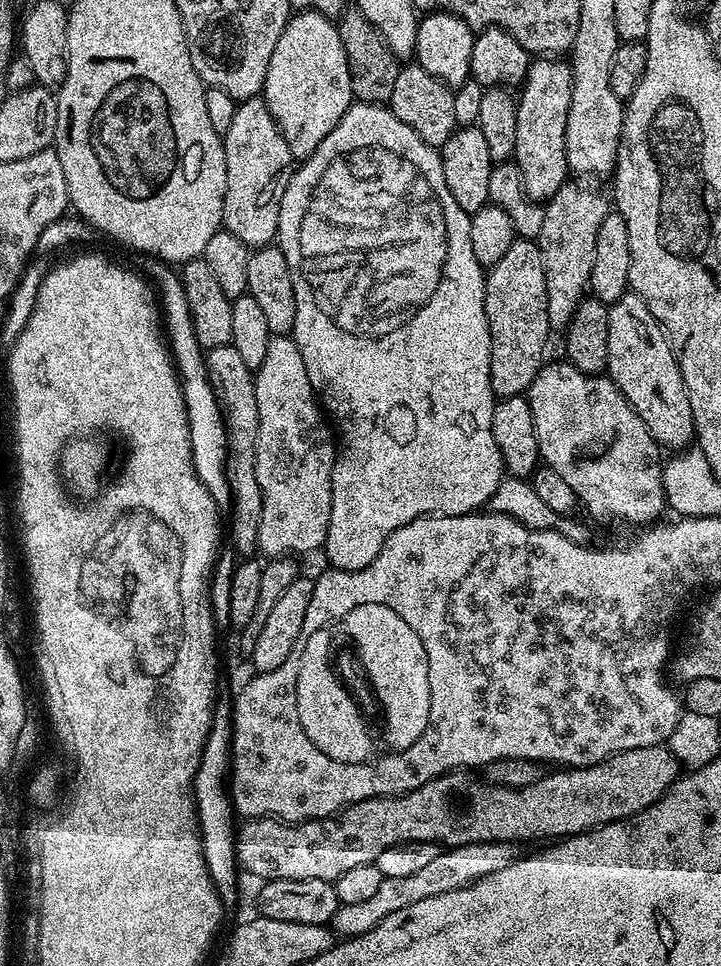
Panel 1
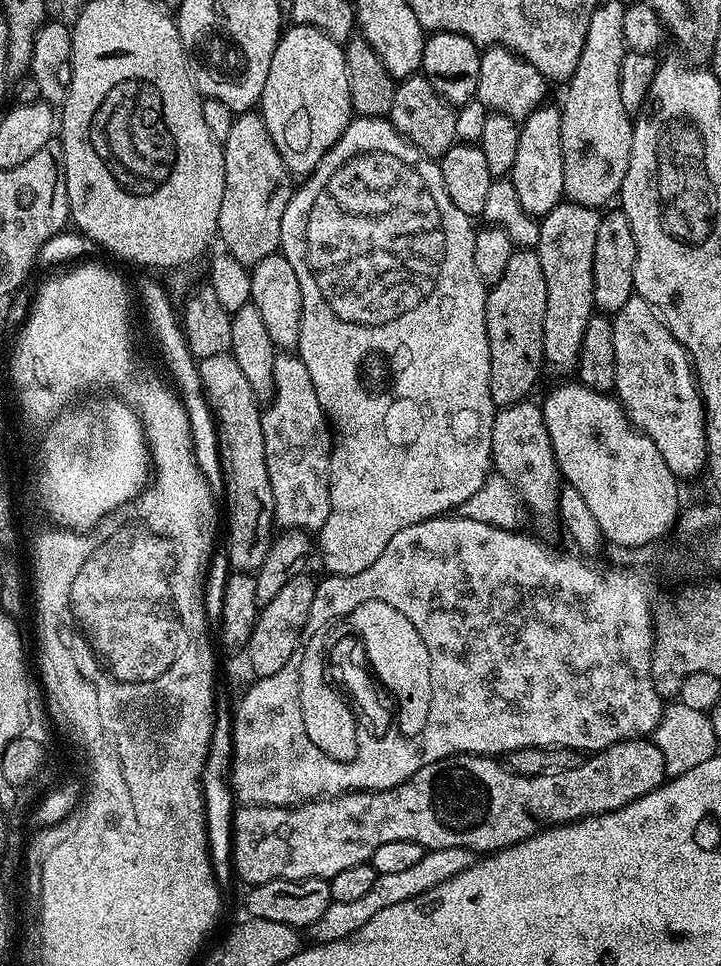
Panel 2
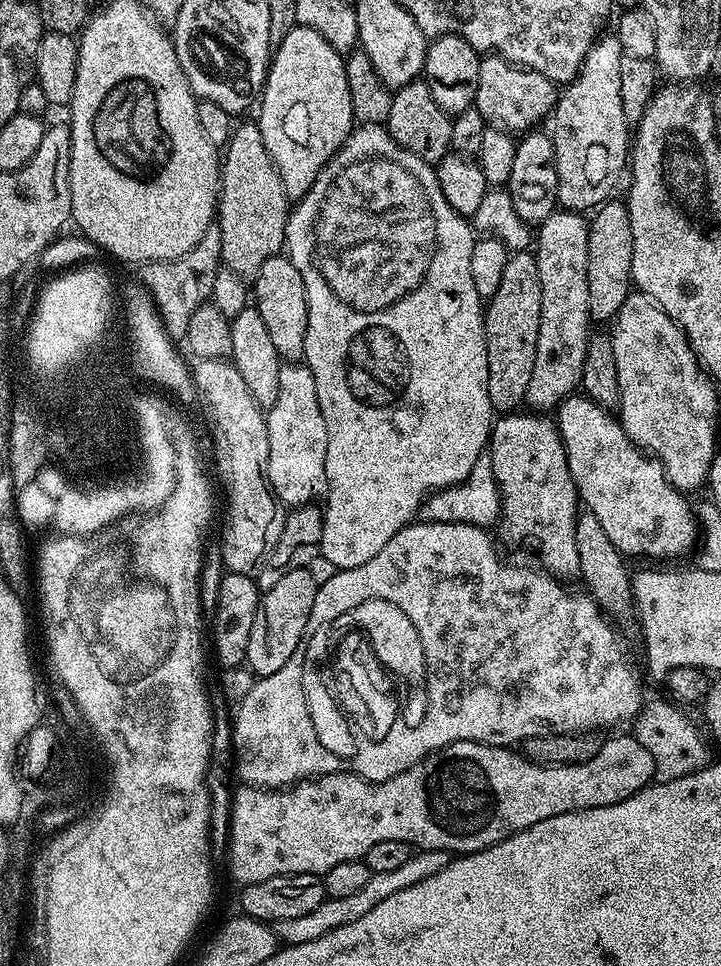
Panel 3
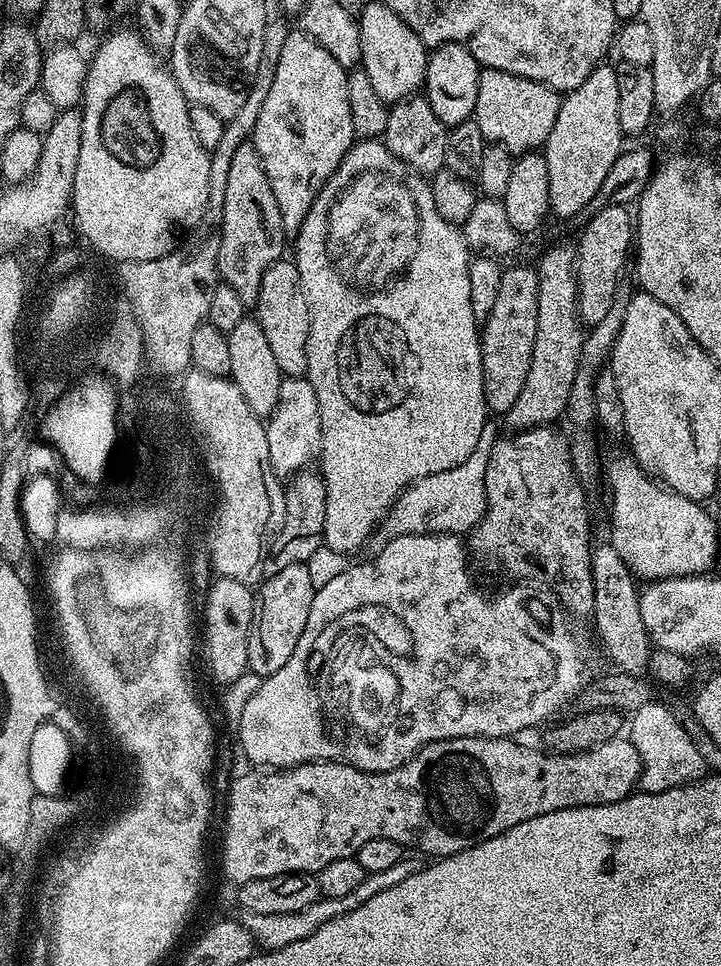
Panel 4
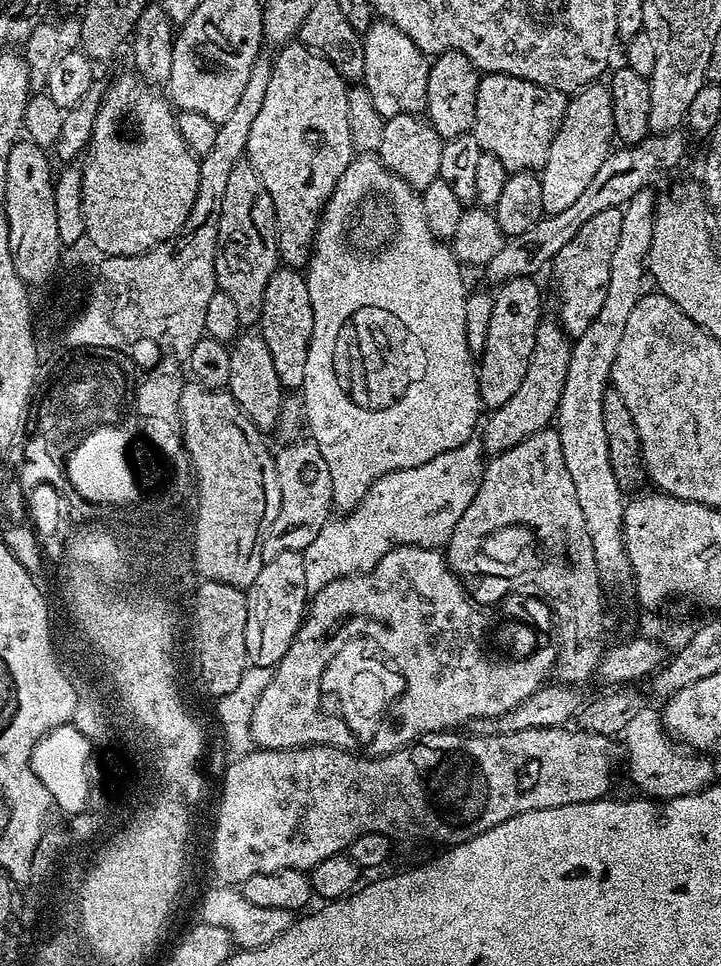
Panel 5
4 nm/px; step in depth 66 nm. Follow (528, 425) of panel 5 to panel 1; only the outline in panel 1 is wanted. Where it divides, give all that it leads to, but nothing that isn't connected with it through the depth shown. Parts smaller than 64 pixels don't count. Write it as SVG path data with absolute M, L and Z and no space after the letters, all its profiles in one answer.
M565 182L544 204L546 218L538 237L546 274L546 310L553 329L563 329L578 310L592 283L594 253L598 251L598 229L610 211L610 200L584 184Z

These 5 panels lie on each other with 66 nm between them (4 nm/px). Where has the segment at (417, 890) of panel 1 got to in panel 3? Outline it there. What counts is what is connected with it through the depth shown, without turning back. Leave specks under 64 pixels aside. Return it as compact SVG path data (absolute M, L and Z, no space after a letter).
M423 850L413 851L412 856L406 860L398 870L389 870L383 874L374 872L370 882L362 886L355 894L350 894L346 898L325 898L325 900L310 910L310 914L302 914L302 918L286 918L285 920L275 921L274 927L281 945L301 944L302 942L314 942L314 938L322 938L322 934L330 934L330 930L338 930L338 926L346 926L348 922L358 922L358 918L370 914L378 902L385 901L392 894L398 894L398 890L406 890L408 886L418 886L426 878L438 874L449 862L449 853L442 850Z

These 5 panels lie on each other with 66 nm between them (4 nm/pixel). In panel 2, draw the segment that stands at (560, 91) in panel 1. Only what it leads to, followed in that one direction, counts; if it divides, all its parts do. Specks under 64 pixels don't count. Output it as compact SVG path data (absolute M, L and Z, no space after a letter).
M536 107L520 124L518 155L514 157L510 173L512 185L518 193L518 202L522 202L522 208L537 218L544 217L565 199L560 108L546 107Z

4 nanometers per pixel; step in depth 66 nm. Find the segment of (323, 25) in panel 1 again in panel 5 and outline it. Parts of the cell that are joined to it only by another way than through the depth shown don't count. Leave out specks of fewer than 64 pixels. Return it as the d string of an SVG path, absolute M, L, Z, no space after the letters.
M289 42L277 52L266 99L250 130L246 160L262 178L262 186L274 202L279 259L287 267L300 270L312 253L312 239L324 204L354 158L346 118L349 85L326 58L302 43Z

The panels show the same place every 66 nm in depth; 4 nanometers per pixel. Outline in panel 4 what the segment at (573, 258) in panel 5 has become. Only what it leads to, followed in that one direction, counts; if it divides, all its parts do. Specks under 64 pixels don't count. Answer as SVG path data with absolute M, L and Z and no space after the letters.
M604 204L601 212L596 212L588 220L588 225L580 232L580 241L575 241L576 249L576 285L580 291L580 319L591 326L602 322L618 299L616 283L620 280L620 271L624 268L624 259L629 259L630 247L634 242L634 216L623 204Z

